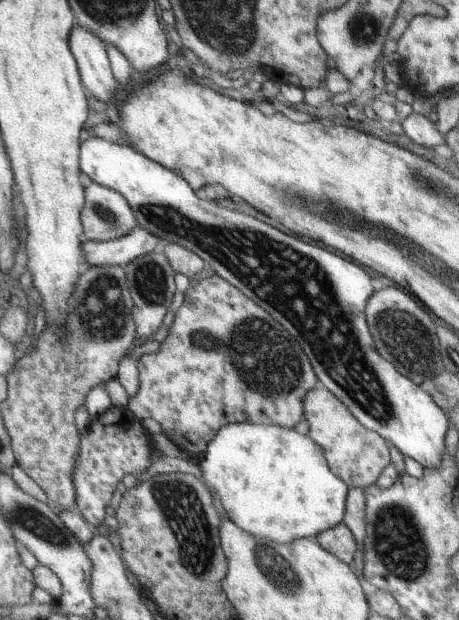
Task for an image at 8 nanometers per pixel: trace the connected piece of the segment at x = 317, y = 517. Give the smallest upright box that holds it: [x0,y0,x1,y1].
[197,423,346,546]

